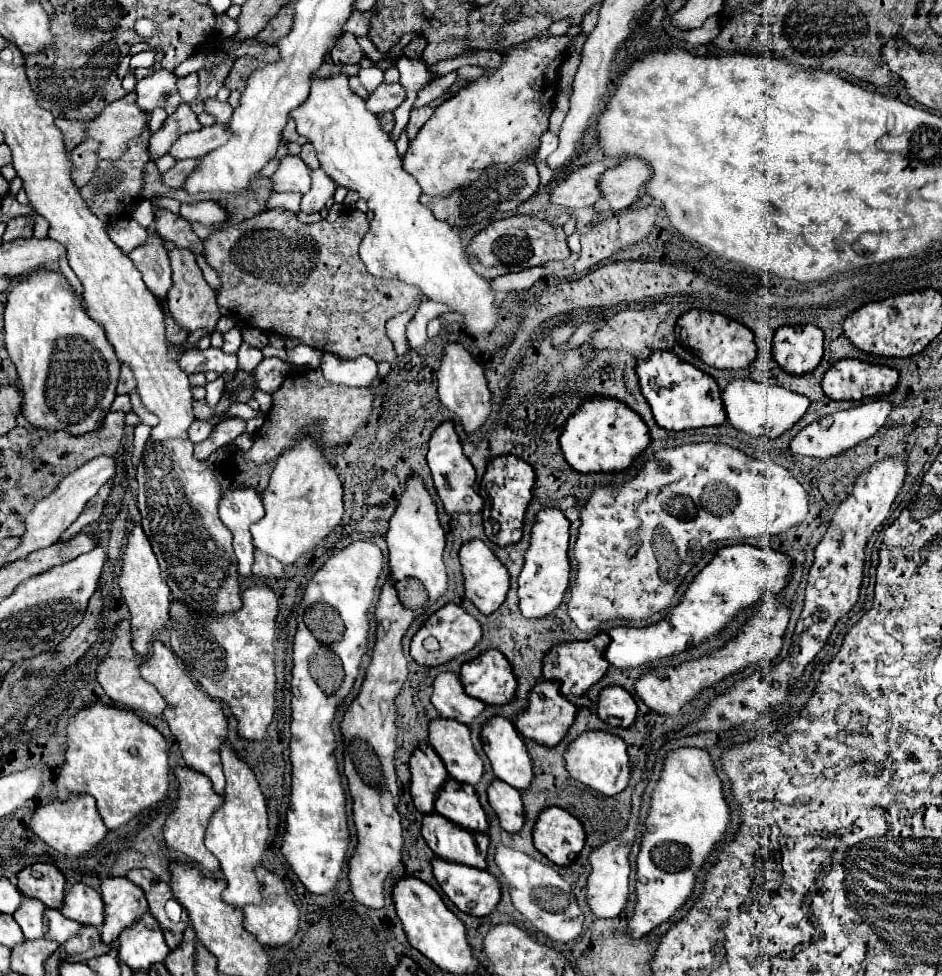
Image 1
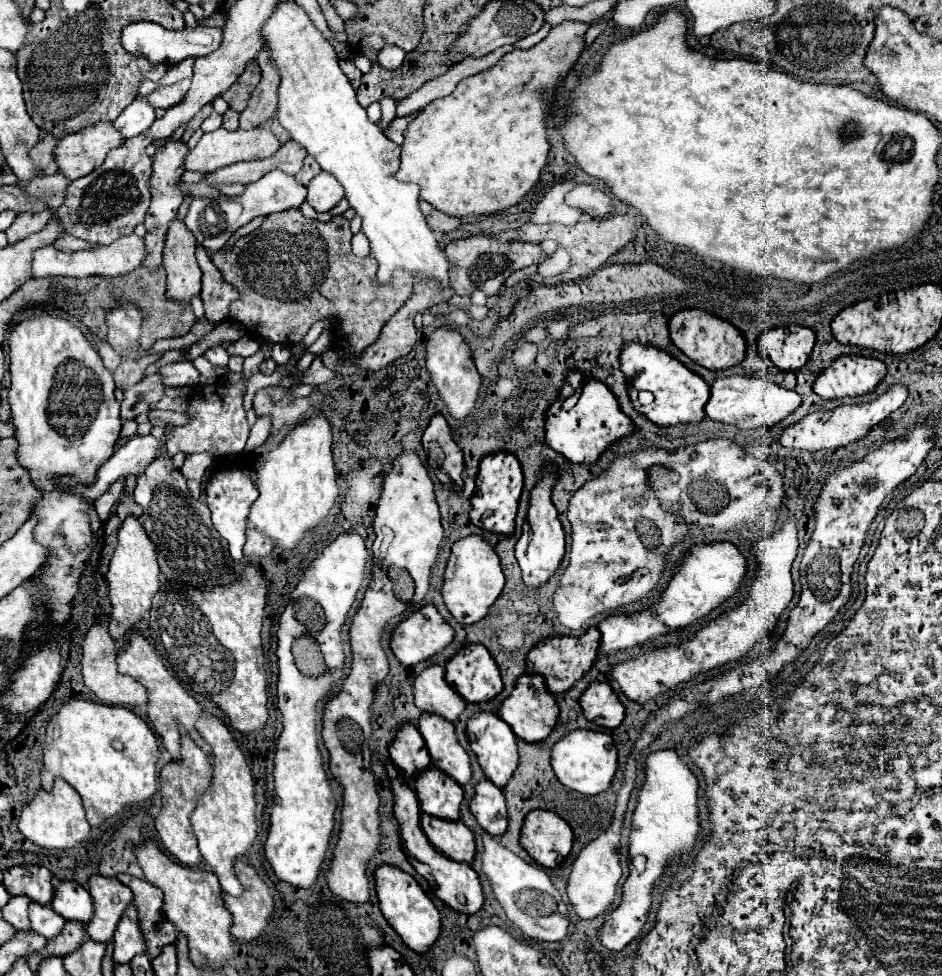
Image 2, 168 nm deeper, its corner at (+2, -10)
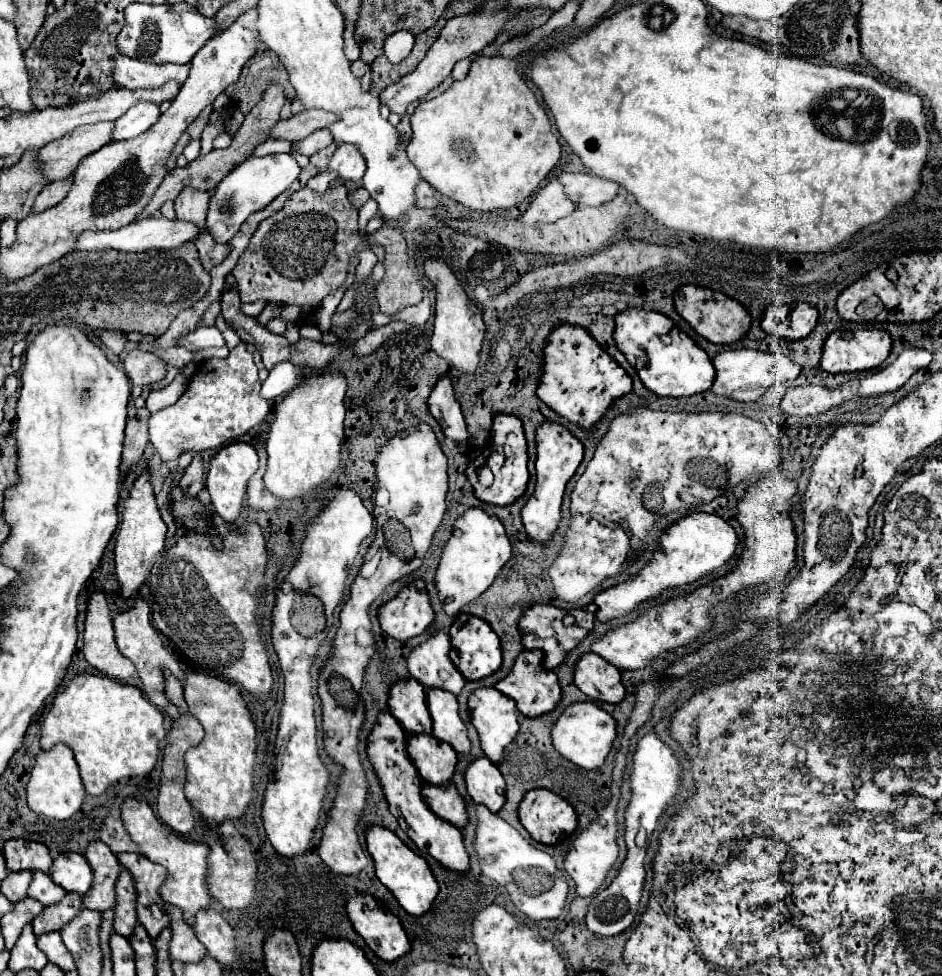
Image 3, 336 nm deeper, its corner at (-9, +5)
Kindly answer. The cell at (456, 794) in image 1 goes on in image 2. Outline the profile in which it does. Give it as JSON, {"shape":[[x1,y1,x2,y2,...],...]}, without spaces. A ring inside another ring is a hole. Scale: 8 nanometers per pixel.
{"shape":[[430,766,418,780,414,780,414,792,420,800,420,808,430,814,444,820,458,820,458,810,462,802,462,788,460,784,446,776,442,770]]}

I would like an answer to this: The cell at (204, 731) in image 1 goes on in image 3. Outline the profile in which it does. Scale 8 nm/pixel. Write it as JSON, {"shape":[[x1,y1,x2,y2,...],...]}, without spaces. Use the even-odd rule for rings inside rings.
{"shape":[[137,599,137,603,135,603,133,609,129,609,129,611,125,611,125,613,113,617,113,625,115,625,115,641,117,641,117,647,119,647,119,651,121,651,127,659,131,659,131,661,135,663,137,675,139,675,139,679,141,679,143,685,145,685,145,693,147,693,149,701,151,701,153,705,157,705,163,713,167,713,171,719,179,719,177,707,165,697,165,677,163,677,163,669,169,669,169,671,171,671,179,681,183,681,183,683,187,681,187,679,185,679,185,671,183,671,179,659,165,649,161,635,159,635,159,633,155,631,155,627,151,625,149,605,147,605,143,599]]}

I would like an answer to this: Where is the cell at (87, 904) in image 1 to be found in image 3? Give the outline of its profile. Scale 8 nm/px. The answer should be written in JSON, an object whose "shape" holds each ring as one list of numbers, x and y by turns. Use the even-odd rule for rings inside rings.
{"shape":[[63,853,53,861,53,869,49,871,51,879,57,881,65,891,73,891,85,895,93,885,93,871,87,859,79,853]]}

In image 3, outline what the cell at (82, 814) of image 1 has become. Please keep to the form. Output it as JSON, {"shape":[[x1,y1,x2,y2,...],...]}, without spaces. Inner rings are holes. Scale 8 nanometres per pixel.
{"shape":[[57,745,57,749,41,751,35,759,31,779,27,783,27,805,31,811,45,815,55,821,71,819,85,801,85,787,81,781,79,767,73,759,73,751,67,745]]}

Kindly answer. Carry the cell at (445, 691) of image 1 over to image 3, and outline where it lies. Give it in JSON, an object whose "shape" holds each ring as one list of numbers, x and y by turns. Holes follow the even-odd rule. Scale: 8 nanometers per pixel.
{"shape":[[439,631,423,645,415,647,407,657,411,677,415,677,423,687,443,689,453,695,459,695,465,687,465,677,453,665,449,651,449,635,443,631]]}

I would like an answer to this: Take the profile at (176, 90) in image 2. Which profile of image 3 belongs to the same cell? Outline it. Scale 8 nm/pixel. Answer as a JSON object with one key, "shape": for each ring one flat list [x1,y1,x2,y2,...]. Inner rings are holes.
{"shape":[[125,55,115,57,115,85,125,89,161,89,167,81,177,81,179,85,187,81,191,65,155,65]]}

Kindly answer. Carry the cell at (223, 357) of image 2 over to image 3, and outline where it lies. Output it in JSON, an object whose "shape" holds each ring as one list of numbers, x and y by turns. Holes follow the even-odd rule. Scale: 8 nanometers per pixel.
{"shape":[[199,327,193,333,179,339,177,345,183,345,187,349,199,349,199,347,223,347,225,339,217,327]]}

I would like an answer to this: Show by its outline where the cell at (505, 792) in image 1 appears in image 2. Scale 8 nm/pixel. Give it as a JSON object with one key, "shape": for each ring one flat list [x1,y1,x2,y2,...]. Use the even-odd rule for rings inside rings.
{"shape":[[480,780,474,786,474,796,470,800,470,812,476,822,492,836,504,834,508,828,506,820,506,798,498,786,488,780]]}

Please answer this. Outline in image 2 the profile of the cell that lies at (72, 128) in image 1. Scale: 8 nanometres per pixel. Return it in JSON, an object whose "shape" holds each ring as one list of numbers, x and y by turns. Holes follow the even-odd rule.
{"shape":[[44,134,42,142,36,144,36,146,30,150,30,158,34,160,34,164,38,164,38,168,40,168,42,174,46,174,46,176,58,172,56,162,54,162,54,156,52,156,56,142,58,142,58,140,56,140,52,134]]}

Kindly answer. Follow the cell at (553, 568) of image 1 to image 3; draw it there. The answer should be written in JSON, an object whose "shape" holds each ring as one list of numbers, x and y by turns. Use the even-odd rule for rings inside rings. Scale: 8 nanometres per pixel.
{"shape":[[543,423,537,429,537,463,535,463,537,485,535,485,535,493,523,507,523,525,527,535,535,543,549,545,553,533,557,531,561,523,561,501,563,501,565,485,573,477,581,461,583,461,583,445,567,429,555,423]]}

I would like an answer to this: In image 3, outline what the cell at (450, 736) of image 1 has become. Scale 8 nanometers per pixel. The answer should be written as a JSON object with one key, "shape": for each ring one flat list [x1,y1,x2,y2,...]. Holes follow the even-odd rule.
{"shape":[[429,689,427,707,433,719,433,735,439,741,449,743,457,753,467,755,471,751,471,741,467,737,467,727,457,711,457,697,441,689]]}

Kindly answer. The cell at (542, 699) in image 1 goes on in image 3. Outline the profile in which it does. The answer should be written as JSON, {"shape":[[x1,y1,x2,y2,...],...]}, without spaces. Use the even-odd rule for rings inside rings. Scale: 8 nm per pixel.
{"shape":[[521,651,511,673,495,685,503,695,511,697,517,703,517,709,525,717,541,717,545,713,551,713,559,701,561,701,561,685,555,675,555,671,549,671,543,667,543,653,541,651]]}

